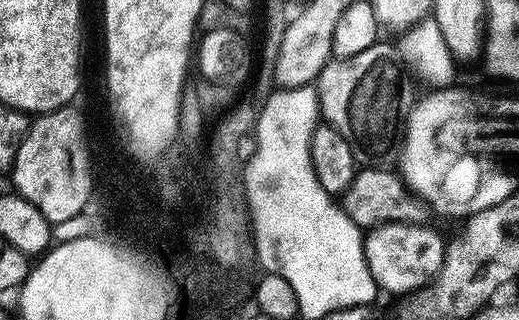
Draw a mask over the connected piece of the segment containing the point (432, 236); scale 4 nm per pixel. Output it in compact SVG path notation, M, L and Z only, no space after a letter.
M411 220L384 222L371 227L363 235L364 259L370 268L370 276L381 291L406 296L427 287L444 263L445 239L428 226L415 226Z

